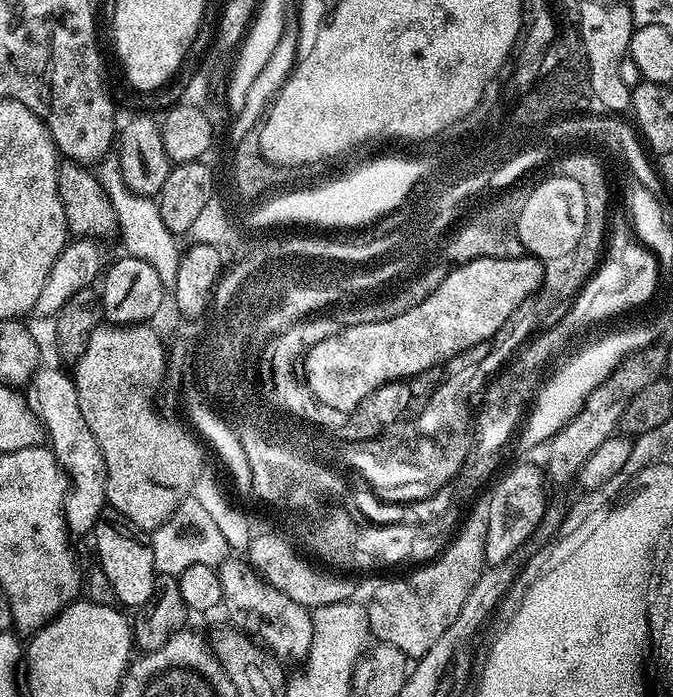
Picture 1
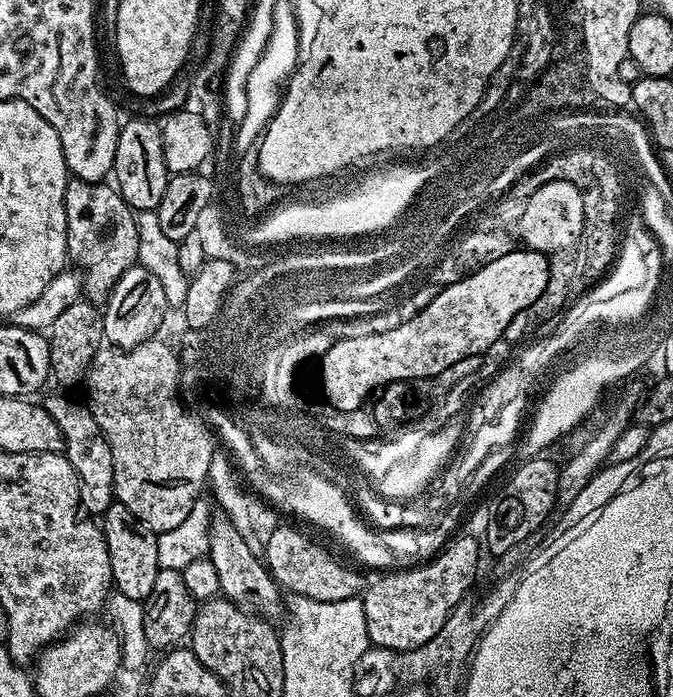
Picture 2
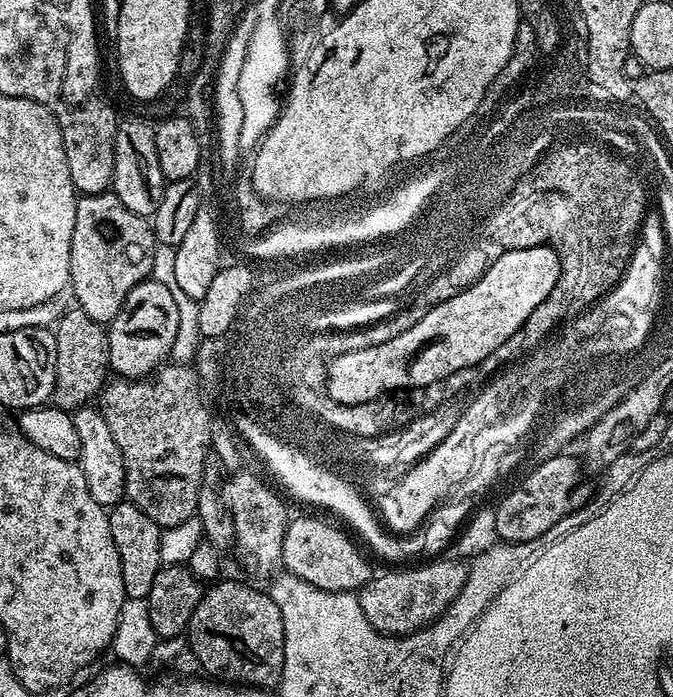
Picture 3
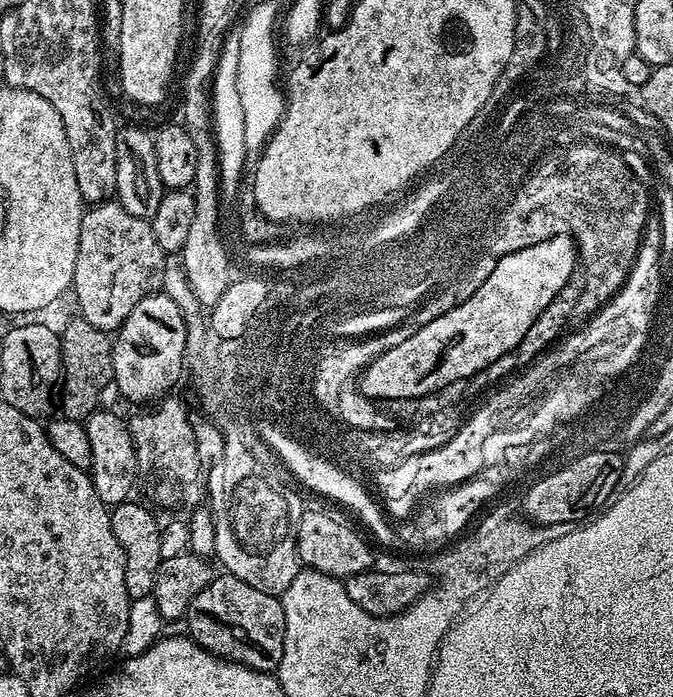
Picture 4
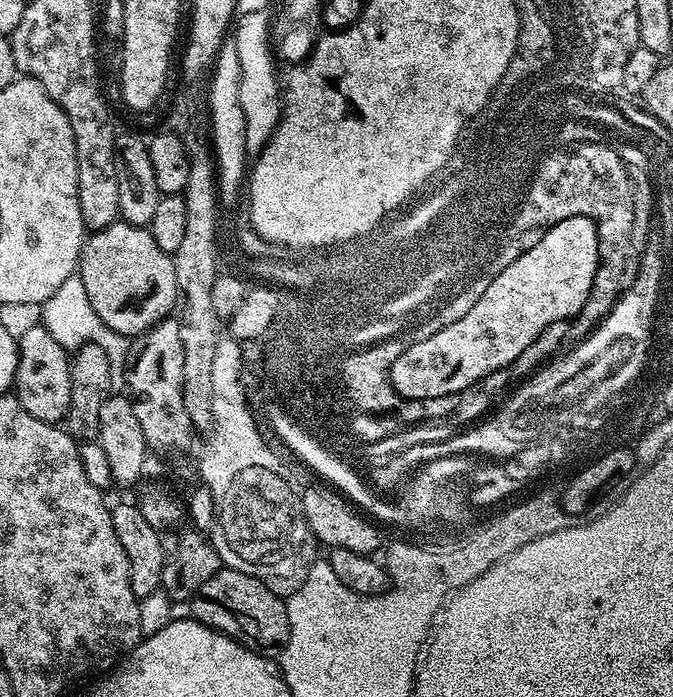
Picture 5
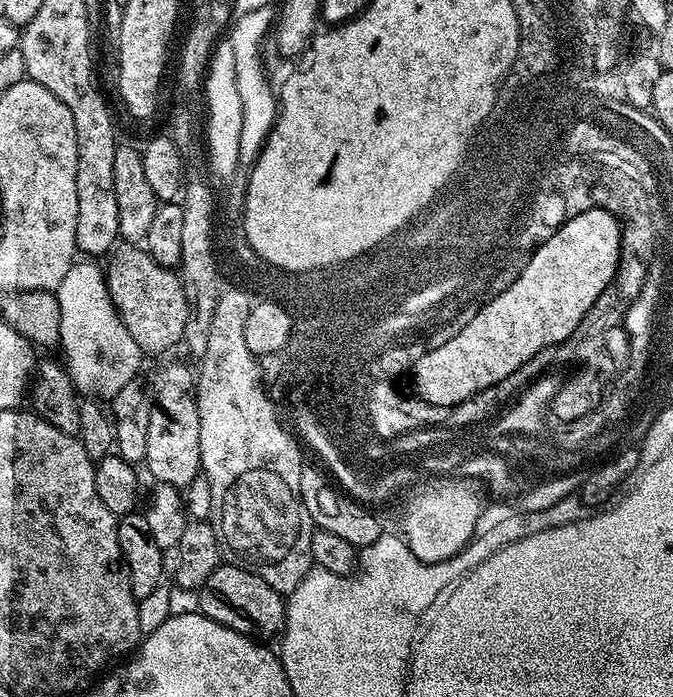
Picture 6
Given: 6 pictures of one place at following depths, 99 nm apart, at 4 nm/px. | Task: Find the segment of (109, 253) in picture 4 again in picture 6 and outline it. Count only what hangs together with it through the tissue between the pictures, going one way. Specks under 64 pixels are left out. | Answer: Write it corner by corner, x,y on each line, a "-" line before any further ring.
128,246
123,250
125,252
117,251
115,253
116,261
112,265
107,265
108,292
120,311
126,330
130,330
130,338
134,338
134,342
138,342
141,353
168,352
176,343
179,345
184,339
184,331
190,313
190,297
184,292
184,285
179,275
173,269
163,268
161,264
154,262
154,258
148,251
136,246

